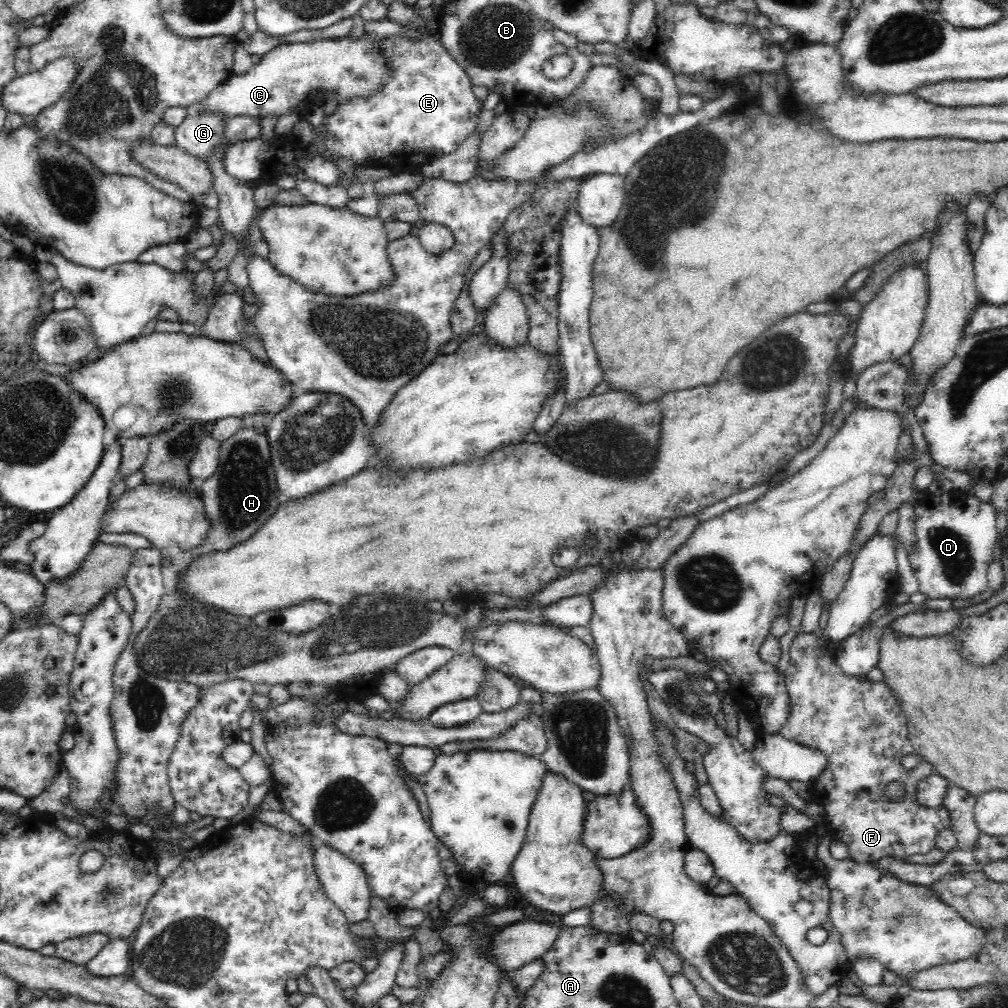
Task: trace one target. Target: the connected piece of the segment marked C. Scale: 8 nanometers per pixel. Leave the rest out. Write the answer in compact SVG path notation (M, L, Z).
M365 32L360 37L352 37L349 34L340 38L322 38L312 41L291 42L280 44L272 48L270 52L260 55L260 61L246 74L233 74L227 81L220 83L200 104L195 106L196 111L208 110L212 113L220 113L226 116L248 116L263 120L269 116L288 116L299 113L302 120L308 123L308 116L314 108L321 108L325 100L334 94L340 104L350 104L354 99L371 97L378 91L384 91L389 77L389 62L381 53L382 38L373 38Z

